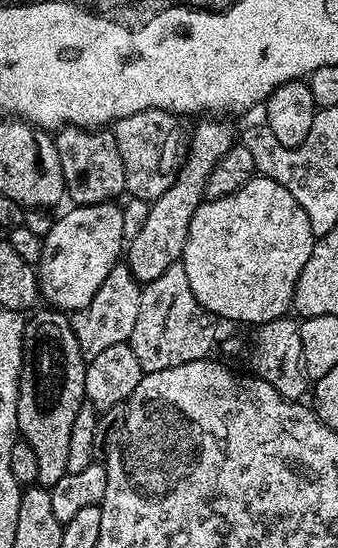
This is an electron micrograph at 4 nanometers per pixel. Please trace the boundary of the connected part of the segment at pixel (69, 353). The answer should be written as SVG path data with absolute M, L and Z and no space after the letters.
M42 307L34 315L34 318L26 321L26 330L22 336L22 370L18 376L16 415L21 440L26 441L28 447L32 447L32 451L36 453L37 484L49 487L60 483L60 479L67 472L68 443L72 436L72 423L80 412L80 407L86 401L84 375L87 358L82 356L80 343L72 331L69 316L65 312L53 307Z

